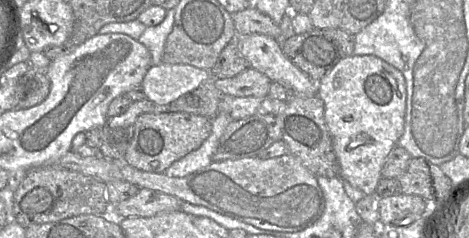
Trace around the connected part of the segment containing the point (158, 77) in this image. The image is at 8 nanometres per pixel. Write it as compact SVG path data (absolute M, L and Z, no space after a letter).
M165 64L152 65L147 71L140 90L146 97L159 105L169 104L182 95L198 88L209 78L209 71L187 64Z

